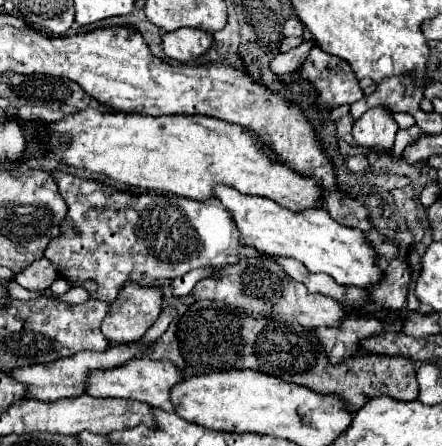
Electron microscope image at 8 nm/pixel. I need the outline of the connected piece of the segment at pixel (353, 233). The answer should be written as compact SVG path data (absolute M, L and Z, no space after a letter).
M218 186L218 190L214 190L214 196L232 214L242 240L256 250L294 258L302 262L310 272L324 272L332 276L340 286L370 288L376 286L384 276L382 268L376 264L376 250L366 240L366 236L358 228L338 224L324 208L292 212L268 198L230 190L230 186Z

